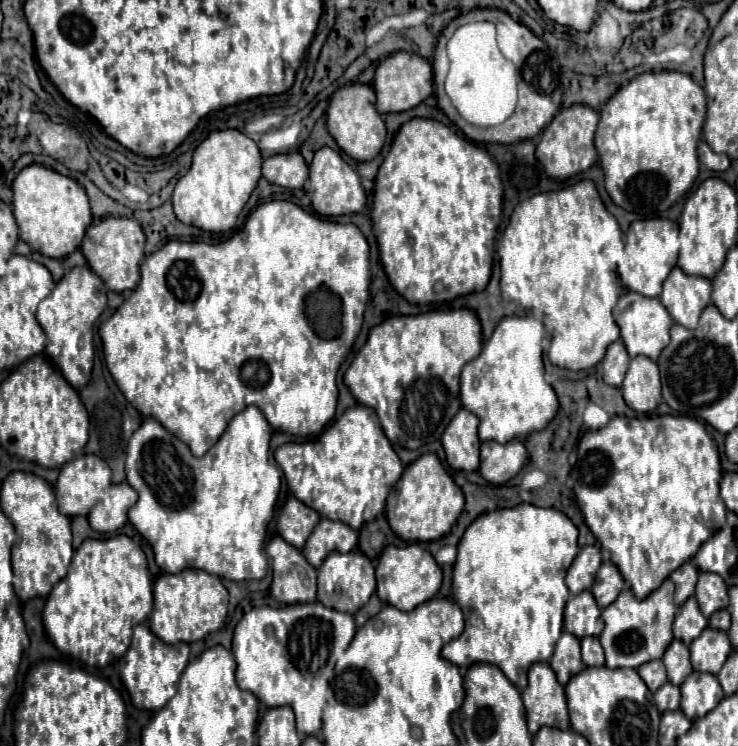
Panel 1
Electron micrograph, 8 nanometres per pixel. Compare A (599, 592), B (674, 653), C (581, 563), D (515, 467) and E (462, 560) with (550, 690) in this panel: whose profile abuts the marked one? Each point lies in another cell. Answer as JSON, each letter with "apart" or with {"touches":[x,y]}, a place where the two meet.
{"A":"apart","B":"apart","C":"apart","D":"apart","E":{"touches":[528,670]}}

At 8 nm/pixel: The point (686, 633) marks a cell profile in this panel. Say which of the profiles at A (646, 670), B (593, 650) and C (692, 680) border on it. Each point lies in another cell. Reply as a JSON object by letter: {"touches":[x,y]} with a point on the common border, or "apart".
{"A":"apart","B":"apart","C":"apart"}

